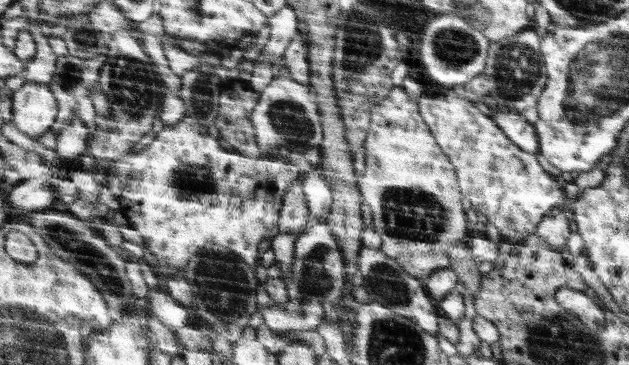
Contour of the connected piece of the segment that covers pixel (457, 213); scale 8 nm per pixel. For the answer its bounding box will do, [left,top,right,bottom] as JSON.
[358,88,468,278]

